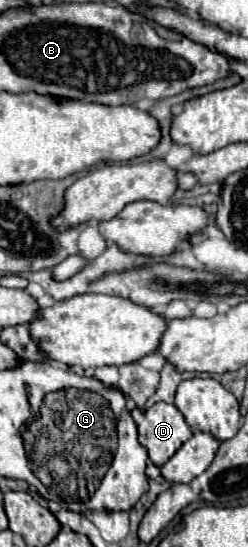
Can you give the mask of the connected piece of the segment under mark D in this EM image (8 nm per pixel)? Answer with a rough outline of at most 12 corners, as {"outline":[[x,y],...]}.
{"outline":[[165,402],[147,408],[139,442],[163,466],[193,432]]}

